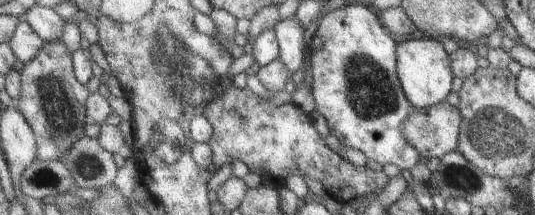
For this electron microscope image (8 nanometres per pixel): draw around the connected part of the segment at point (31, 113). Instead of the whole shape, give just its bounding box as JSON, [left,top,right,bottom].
[17,40,89,160]

